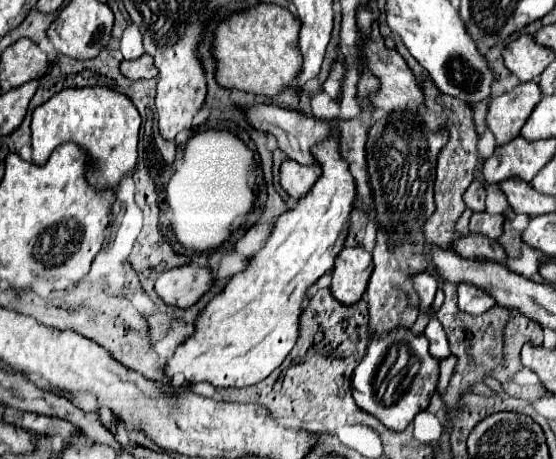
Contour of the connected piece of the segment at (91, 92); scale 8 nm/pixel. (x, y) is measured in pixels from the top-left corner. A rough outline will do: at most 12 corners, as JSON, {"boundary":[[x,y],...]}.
{"boundary":[[106,87],[64,89],[32,113],[32,159],[76,143],[86,181],[136,169],[138,109]]}

